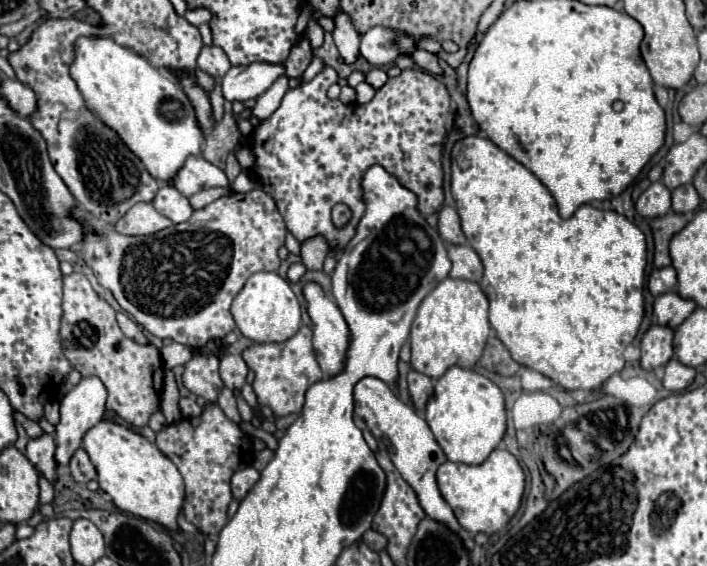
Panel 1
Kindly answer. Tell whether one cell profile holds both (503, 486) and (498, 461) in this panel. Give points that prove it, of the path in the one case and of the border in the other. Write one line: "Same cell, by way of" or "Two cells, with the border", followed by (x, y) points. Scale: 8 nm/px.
Same cell, by way of (501, 474)

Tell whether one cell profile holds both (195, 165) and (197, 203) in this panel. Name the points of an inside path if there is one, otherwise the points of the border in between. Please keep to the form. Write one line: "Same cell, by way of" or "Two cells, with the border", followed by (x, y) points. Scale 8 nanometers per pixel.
Two cells, with the border (189, 198), (192, 197), (192, 195), (196, 195), (196, 193), (200, 193), (200, 191), (203, 191), (204, 189), (211, 189), (212, 187), (230, 186)

